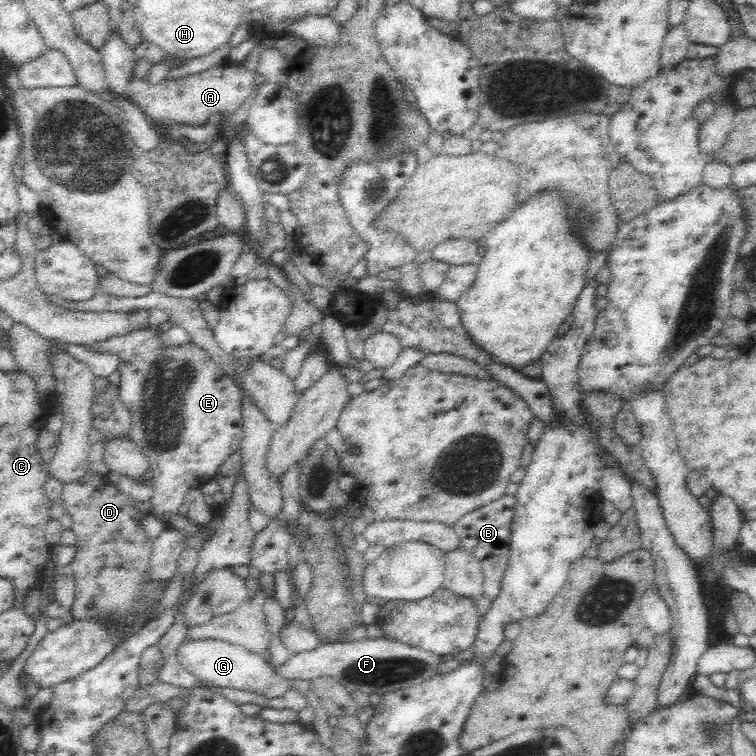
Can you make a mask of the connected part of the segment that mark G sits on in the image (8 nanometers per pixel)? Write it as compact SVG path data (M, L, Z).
M187 636L178 645L176 657L183 668L207 686L256 692L268 699L284 695L291 687L288 681L284 681L274 673L271 662L266 662L260 655L252 654L242 649L241 646L234 646L222 640L191 640Z

